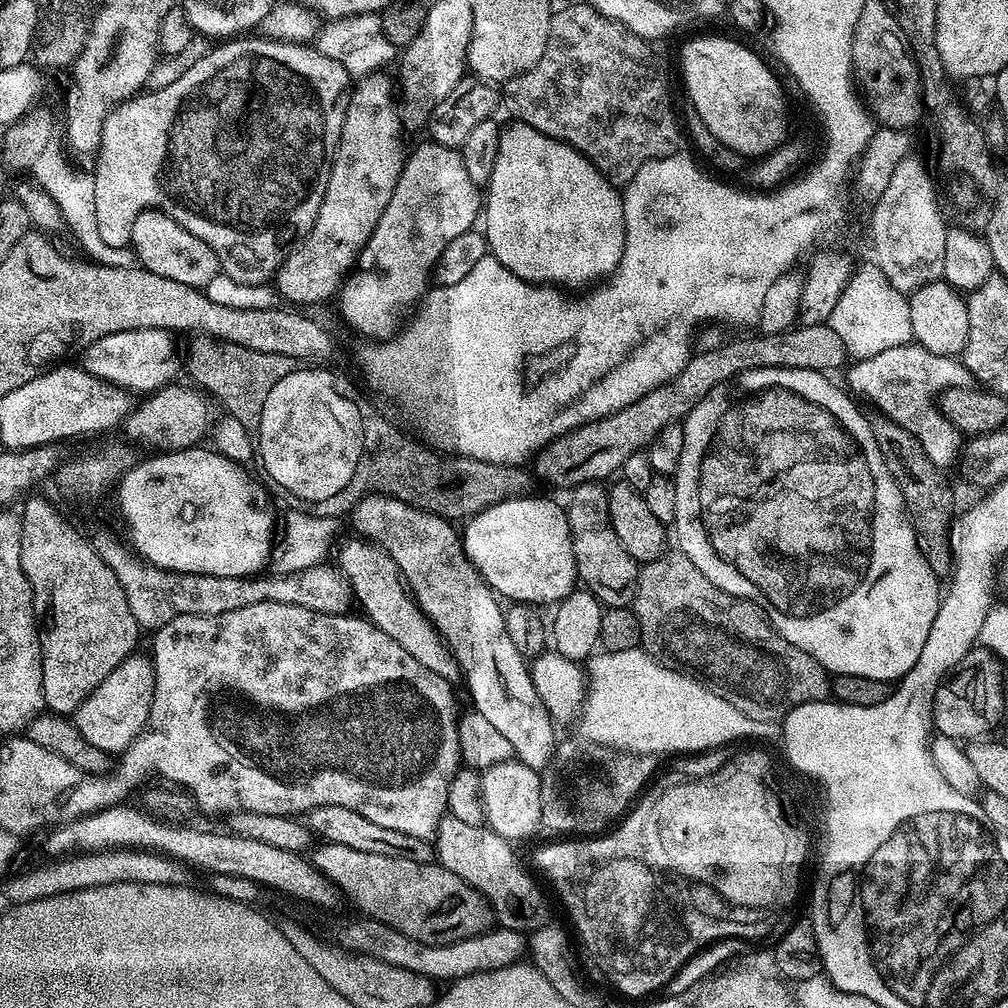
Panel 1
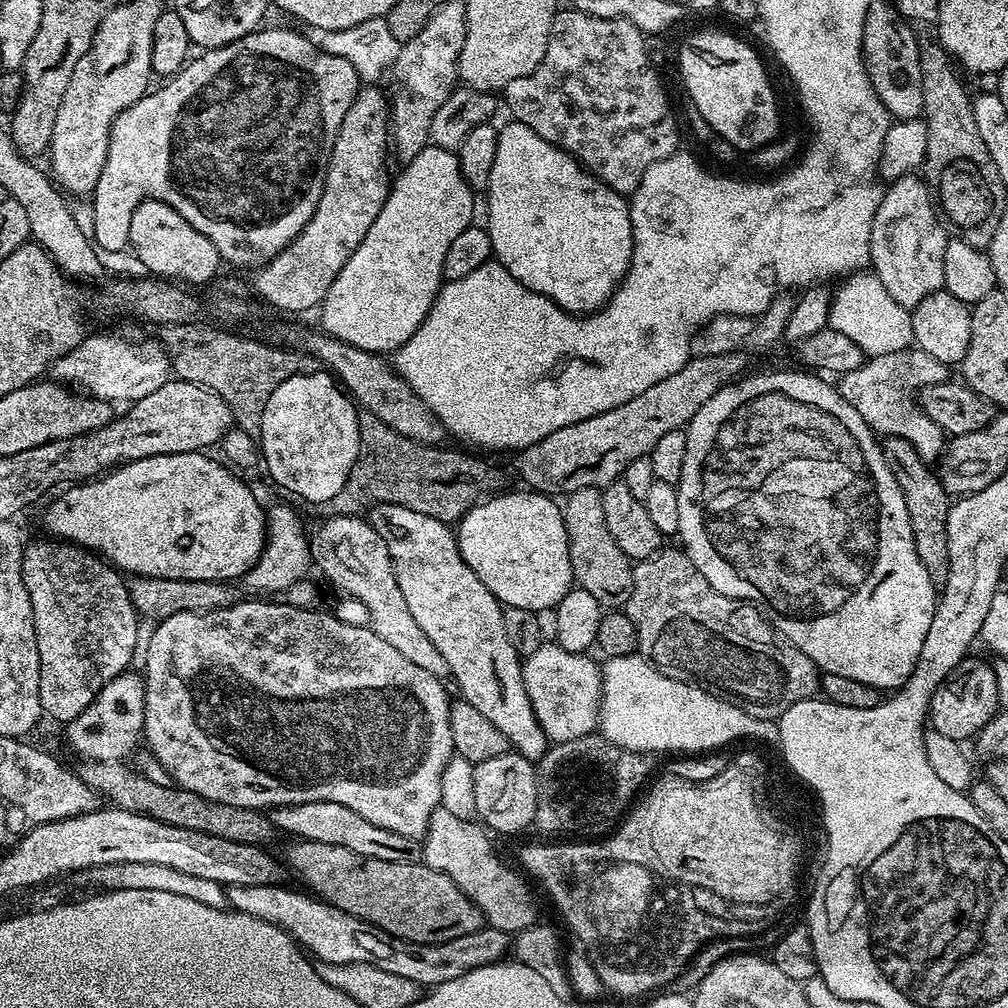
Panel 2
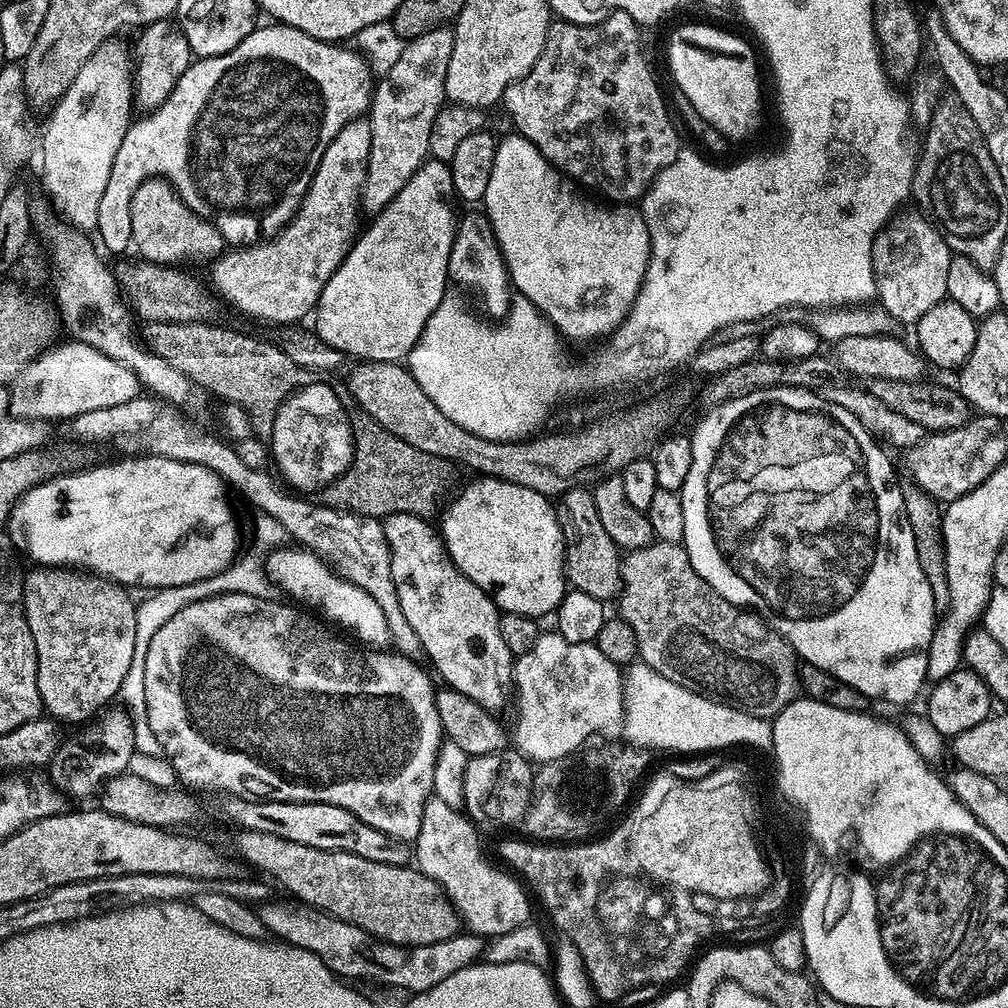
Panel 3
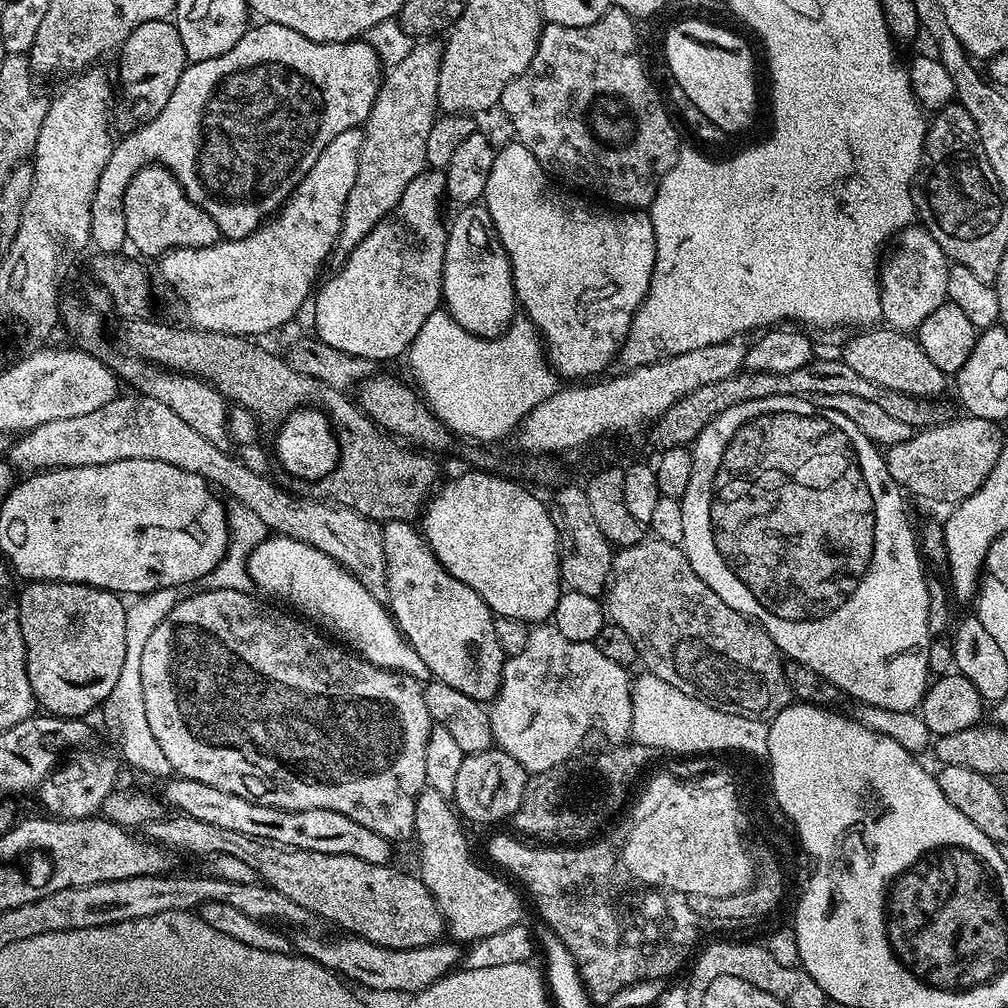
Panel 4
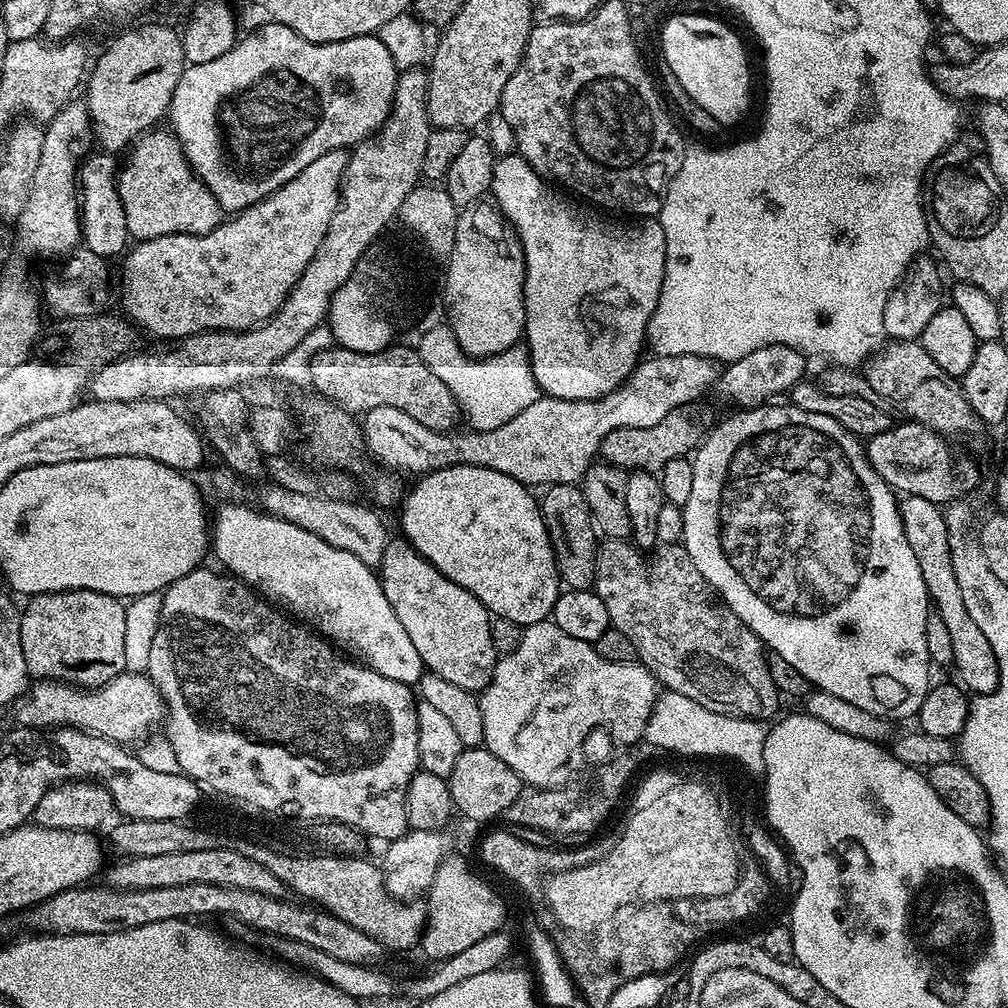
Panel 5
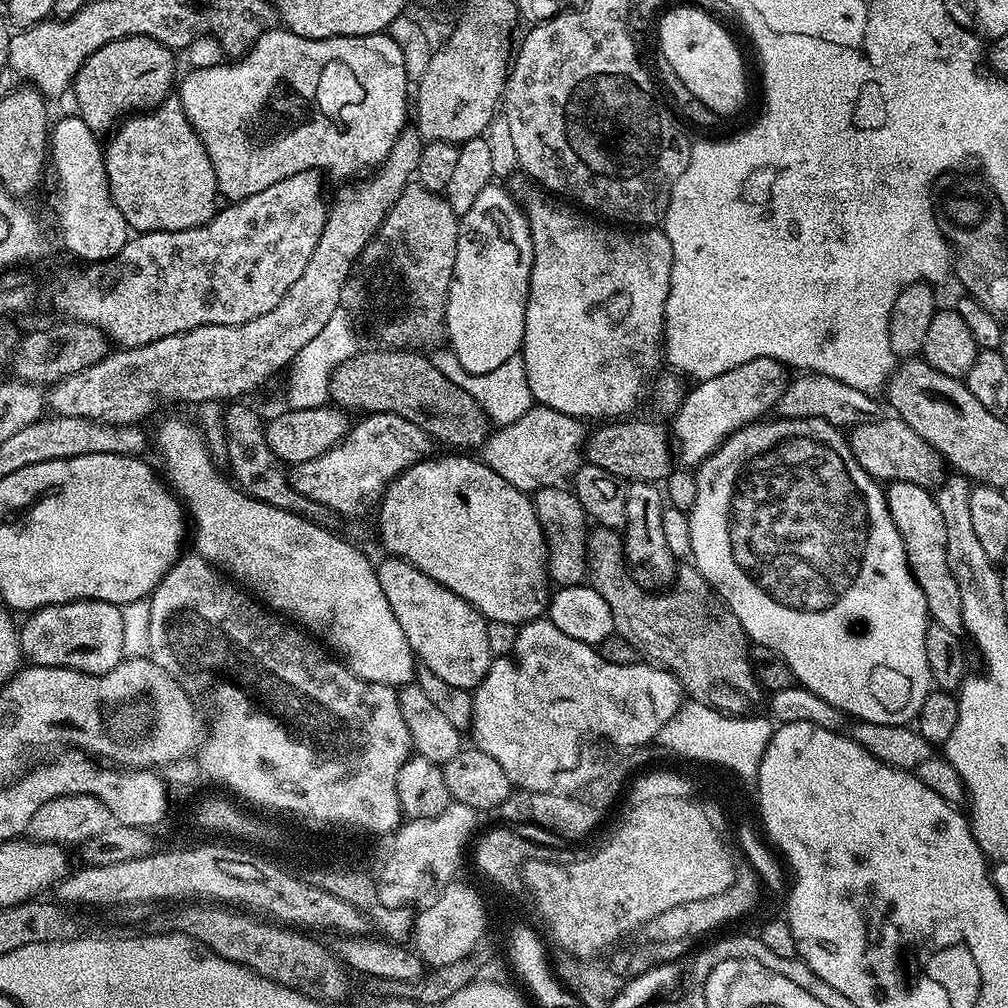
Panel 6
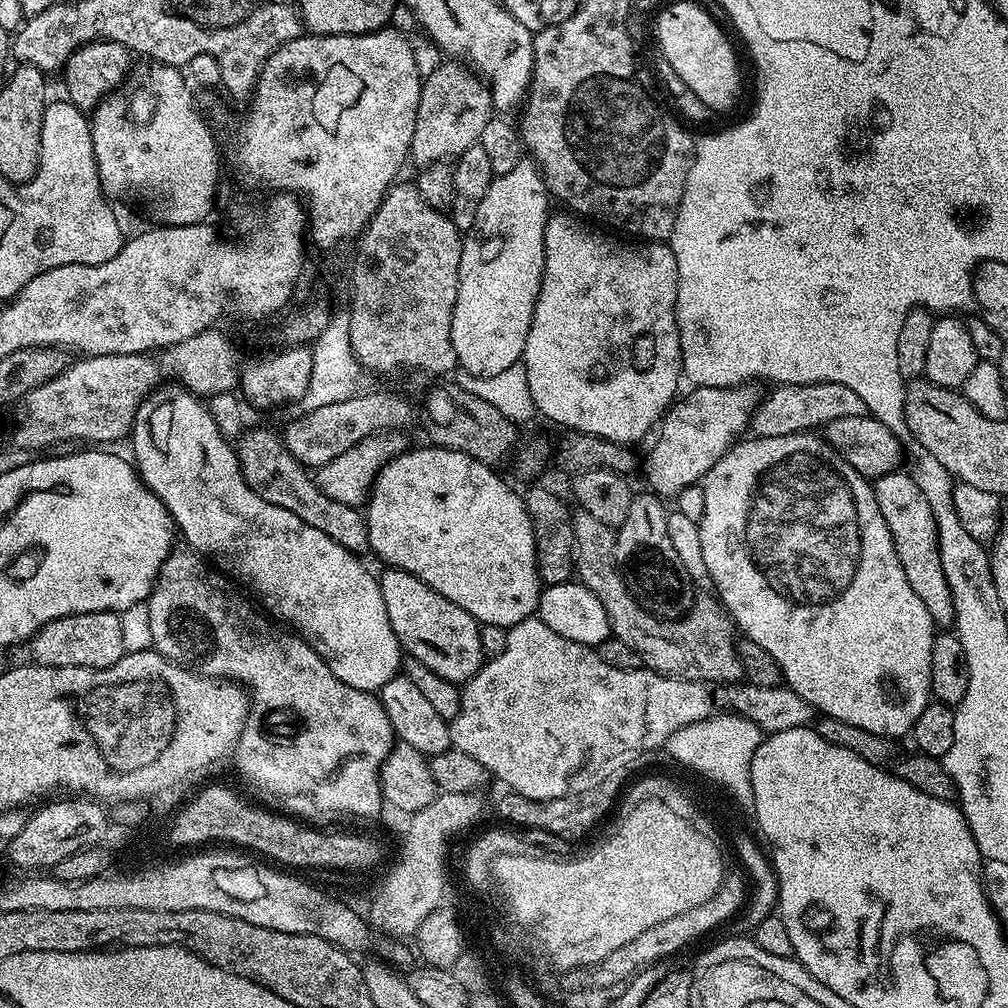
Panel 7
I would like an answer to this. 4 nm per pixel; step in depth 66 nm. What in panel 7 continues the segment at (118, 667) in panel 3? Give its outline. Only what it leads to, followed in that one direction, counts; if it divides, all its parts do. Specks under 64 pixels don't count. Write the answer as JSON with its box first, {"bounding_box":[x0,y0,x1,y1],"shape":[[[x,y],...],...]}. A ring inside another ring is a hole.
{"bounding_box":[30,612,124,668],"shape":[[[114,612],[63,616],[39,628],[30,641],[31,659],[51,668],[105,668],[124,657],[120,618]]]}

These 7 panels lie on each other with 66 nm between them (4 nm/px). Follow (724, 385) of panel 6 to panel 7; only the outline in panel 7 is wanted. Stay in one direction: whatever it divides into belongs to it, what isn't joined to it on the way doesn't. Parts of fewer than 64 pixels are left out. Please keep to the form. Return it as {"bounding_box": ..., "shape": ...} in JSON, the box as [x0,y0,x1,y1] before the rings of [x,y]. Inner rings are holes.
{"bounding_box":[642,383,762,498],"shape":[[[751,383],[734,388],[693,387],[689,396],[681,395],[664,413],[655,433],[656,441],[648,452],[648,461],[645,464],[643,461],[642,472],[644,468],[644,476],[648,479],[647,487],[661,498],[675,498],[686,486],[701,483],[706,473],[714,466],[714,462],[718,462],[718,458],[727,454],[729,448],[745,435],[746,429],[751,425],[756,405],[762,399],[762,392],[756,388],[759,387]]]}

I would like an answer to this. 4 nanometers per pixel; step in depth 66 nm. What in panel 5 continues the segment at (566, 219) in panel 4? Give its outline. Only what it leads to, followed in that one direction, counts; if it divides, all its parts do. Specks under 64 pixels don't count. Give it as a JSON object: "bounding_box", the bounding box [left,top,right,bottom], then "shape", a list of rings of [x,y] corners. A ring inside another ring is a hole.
{"bounding_box":[490,155,666,399],"shape":[[[511,155],[497,159],[490,196],[516,229],[524,251],[524,336],[532,373],[545,396],[600,399],[622,387],[642,360],[640,351],[645,351],[648,323],[658,306],[664,281],[666,234],[662,234],[656,218],[645,219],[641,228],[607,220],[612,218],[561,194],[520,155]]]}

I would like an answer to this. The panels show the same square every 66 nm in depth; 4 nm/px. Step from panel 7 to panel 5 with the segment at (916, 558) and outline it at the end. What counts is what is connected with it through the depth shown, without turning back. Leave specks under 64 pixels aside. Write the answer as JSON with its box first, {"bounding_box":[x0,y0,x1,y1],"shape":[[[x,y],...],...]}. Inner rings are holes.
{"bounding_box":[899,496,998,696],"shape":[[[904,496],[899,501],[899,506],[906,540],[910,542],[910,550],[914,550],[914,558],[918,558],[919,570],[922,572],[931,605],[941,614],[943,623],[950,630],[951,645],[954,646],[952,664],[960,675],[959,683],[969,693],[989,696],[998,686],[998,658],[994,658],[990,642],[982,635],[982,630],[974,623],[974,618],[970,618],[970,613],[964,605],[962,591],[952,567],[949,534],[943,509],[921,496]]]}

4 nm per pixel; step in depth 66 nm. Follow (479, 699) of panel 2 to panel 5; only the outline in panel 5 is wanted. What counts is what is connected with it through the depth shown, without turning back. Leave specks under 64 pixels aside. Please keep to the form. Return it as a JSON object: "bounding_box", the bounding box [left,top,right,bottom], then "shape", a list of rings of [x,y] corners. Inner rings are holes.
{"bounding_box":[378,538,498,693],"shape":[[[403,538],[389,539],[382,562],[378,565],[380,585],[394,610],[398,614],[398,622],[402,622],[406,634],[410,634],[410,642],[414,642],[414,650],[422,658],[425,669],[433,676],[446,678],[446,682],[454,682],[454,686],[462,686],[467,692],[481,693],[492,681],[498,659],[491,638],[493,617],[486,606],[470,594],[470,590],[462,590],[458,582],[450,582],[446,574],[442,574],[418,550]]]}

